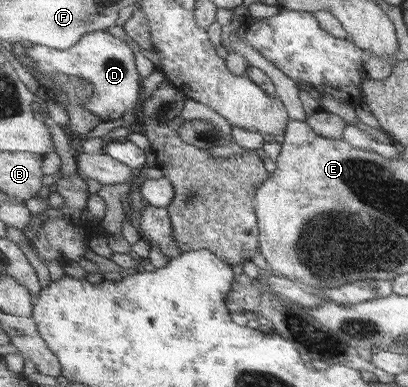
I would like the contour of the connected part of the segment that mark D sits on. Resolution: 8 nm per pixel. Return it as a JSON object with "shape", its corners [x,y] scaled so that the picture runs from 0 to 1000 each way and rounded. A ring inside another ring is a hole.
{"shape":[[[260,80],[218,83],[164,132],[137,129],[118,119],[91,114],[66,124],[69,145],[93,171],[100,191],[184,194],[199,204],[223,209],[233,233],[228,248],[208,264],[208,276],[252,310],[292,313],[306,289],[328,289],[341,253],[346,253],[346,196],[331,171],[331,140],[309,109]]]}

